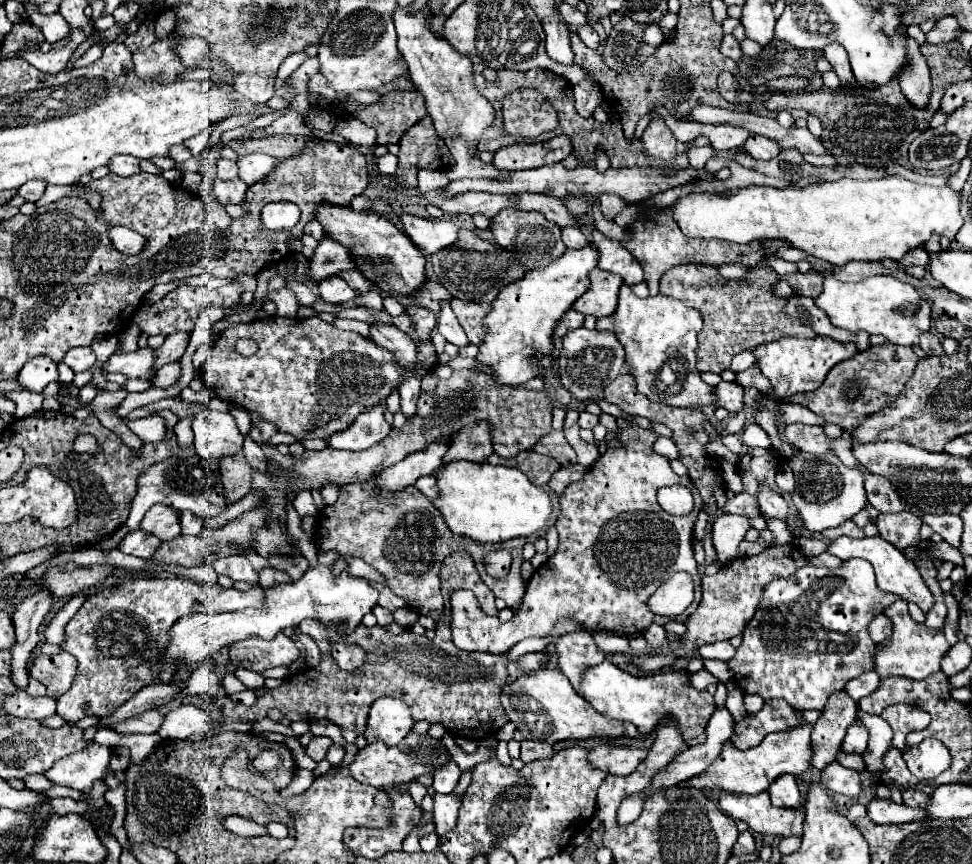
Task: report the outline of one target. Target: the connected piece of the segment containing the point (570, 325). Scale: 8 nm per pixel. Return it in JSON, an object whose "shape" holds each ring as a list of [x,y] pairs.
{"shape":[[[572,309],[566,311],[566,315],[562,315],[562,319],[558,319],[556,329],[552,331],[552,343],[554,343],[552,355],[554,355],[554,359],[558,359],[558,355],[560,355],[560,349],[562,349],[562,337],[564,337],[566,333],[570,333],[570,331],[582,327],[582,323],[584,323],[584,315],[578,313],[578,311],[572,311]]]}

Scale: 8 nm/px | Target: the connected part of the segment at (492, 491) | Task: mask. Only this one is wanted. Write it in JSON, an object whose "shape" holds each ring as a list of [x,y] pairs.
{"shape":[[[452,461],[436,473],[438,497],[434,507],[442,513],[450,531],[480,543],[498,543],[514,537],[532,537],[548,527],[552,501],[548,491],[536,487],[526,475],[512,467]]]}

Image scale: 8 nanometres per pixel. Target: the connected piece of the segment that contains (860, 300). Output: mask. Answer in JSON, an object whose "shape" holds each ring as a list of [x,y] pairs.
{"shape":[[[874,275],[862,283],[838,283],[836,279],[826,277],[824,291],[816,299],[816,305],[828,315],[834,327],[852,333],[864,329],[868,333],[884,335],[890,343],[904,347],[916,347],[920,333],[932,327],[930,303],[914,287],[908,287],[894,277]]]}

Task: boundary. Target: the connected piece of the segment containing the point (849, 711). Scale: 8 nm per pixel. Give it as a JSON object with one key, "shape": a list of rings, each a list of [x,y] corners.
{"shape":[[[844,691],[830,695],[820,719],[812,729],[812,759],[810,765],[818,771],[836,759],[846,729],[856,719],[856,701]]]}

